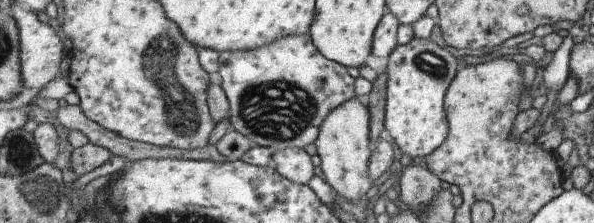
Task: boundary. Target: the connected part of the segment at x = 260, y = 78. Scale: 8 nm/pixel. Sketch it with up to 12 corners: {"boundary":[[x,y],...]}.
{"boundary":[[306,33],[220,51],[229,125],[302,149],[354,96]]}

